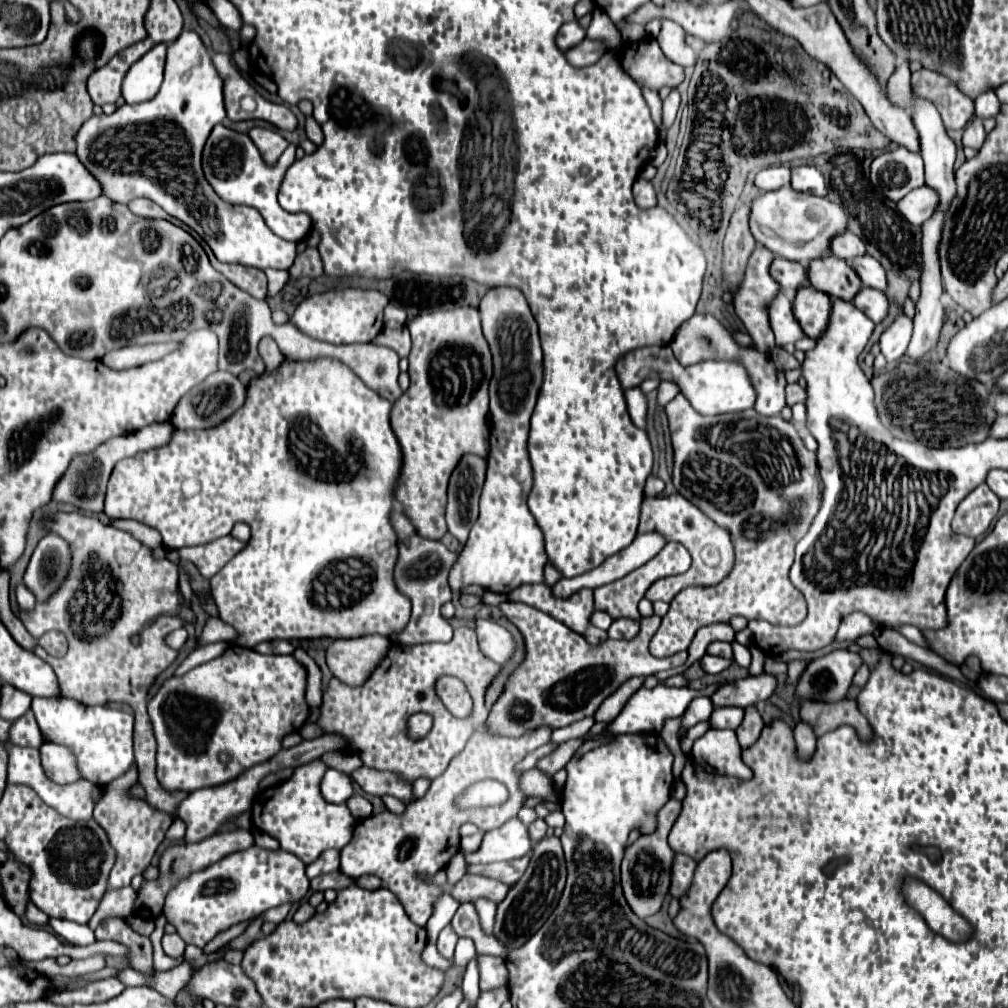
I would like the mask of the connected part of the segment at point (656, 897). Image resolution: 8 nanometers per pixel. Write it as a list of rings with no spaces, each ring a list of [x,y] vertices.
[[[668,800],[662,806],[662,810],[658,812],[656,832],[650,834],[650,836],[640,836],[624,854],[624,860],[622,860],[622,888],[624,888],[624,894],[626,894],[626,900],[628,900],[630,908],[642,920],[660,910],[660,906],[664,902],[664,896],[668,892],[670,866],[672,866],[672,858],[674,858],[674,850],[668,846],[668,834],[670,834],[674,822],[676,822],[680,810],[682,810],[680,800]]]

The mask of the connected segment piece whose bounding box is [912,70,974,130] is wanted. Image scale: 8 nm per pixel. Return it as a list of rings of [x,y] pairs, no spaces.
[[[916,70],[912,74],[914,94],[930,100],[942,116],[946,130],[962,130],[974,118],[974,102],[940,74]]]

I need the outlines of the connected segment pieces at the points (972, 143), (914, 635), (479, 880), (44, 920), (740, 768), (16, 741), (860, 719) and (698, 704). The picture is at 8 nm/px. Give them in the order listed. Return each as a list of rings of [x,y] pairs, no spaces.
[[[974,118],[966,130],[964,130],[964,138],[962,138],[962,144],[968,146],[968,148],[974,148],[976,152],[982,148],[984,144],[984,138],[986,138],[986,132],[982,128],[982,120],[980,118]]]
[[[904,624],[904,626],[898,626],[898,632],[900,632],[902,636],[906,636],[910,642],[914,642],[914,644],[918,644],[918,646],[924,646],[924,648],[926,648],[926,640],[924,640],[924,636],[920,634],[920,630],[918,630],[916,626]]]
[[[466,874],[458,882],[458,886],[454,886],[450,890],[450,894],[458,902],[474,902],[478,898],[488,898],[498,904],[508,894],[508,890],[510,888],[498,880],[492,880],[486,876],[476,876],[476,874]]]
[[[31,901],[28,902],[26,907],[27,921],[30,924],[42,926],[48,924],[49,917],[37,908]]]
[[[708,730],[694,742],[692,758],[716,770],[718,774],[730,774],[744,780],[750,780],[754,774],[746,764],[740,760],[740,744],[736,740],[734,730]]]
[[[28,710],[24,716],[12,722],[8,738],[12,746],[30,746],[30,748],[42,746],[42,734],[32,710]]]
[[[844,698],[840,702],[818,702],[818,700],[806,700],[800,708],[800,718],[804,722],[810,722],[816,728],[816,736],[822,736],[830,730],[836,730],[842,724],[850,724],[858,730],[860,738],[868,740],[872,738],[872,730],[864,714],[858,710],[856,700]]]
[[[694,698],[692,704],[688,706],[686,714],[682,716],[682,730],[688,730],[690,726],[698,724],[698,722],[704,722],[710,718],[714,706],[710,702],[710,698]]]

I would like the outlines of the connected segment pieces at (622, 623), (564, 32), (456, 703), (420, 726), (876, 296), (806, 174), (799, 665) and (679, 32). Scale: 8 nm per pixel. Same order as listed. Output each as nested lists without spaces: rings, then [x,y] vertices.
[[[618,618],[608,628],[608,636],[614,638],[614,640],[630,640],[630,638],[636,638],[634,634],[638,634],[638,630],[640,630],[638,620],[634,620],[634,618]]]
[[[568,22],[564,24],[560,30],[558,30],[558,36],[556,36],[556,46],[560,50],[568,50],[572,46],[576,46],[578,42],[582,42],[586,36],[586,30],[578,24],[578,22]]]
[[[440,676],[436,682],[436,690],[440,700],[444,702],[446,708],[452,708],[450,712],[458,718],[464,718],[472,710],[472,698],[466,692],[466,686],[454,676]]]
[[[414,714],[408,720],[408,734],[412,738],[420,738],[422,734],[430,732],[430,726],[432,726],[432,718],[430,716],[426,716],[426,714]]]
[[[864,288],[864,290],[860,290],[860,292],[854,296],[852,304],[854,304],[856,308],[860,308],[860,310],[862,310],[870,320],[874,320],[876,324],[878,324],[880,320],[884,320],[886,314],[888,314],[888,300],[886,300],[886,296],[884,296],[882,290]]]
[[[796,166],[790,174],[790,186],[796,192],[806,192],[814,196],[826,196],[828,194],[828,182],[824,180],[822,172],[814,166]]]
[[[790,660],[788,662],[788,682],[796,682],[800,674],[806,670],[808,660]]]
[[[662,20],[662,30],[660,30],[660,36],[658,36],[658,42],[660,42],[660,48],[662,52],[676,64],[688,68],[688,66],[694,66],[696,62],[696,54],[694,50],[686,44],[686,32],[682,26],[678,26],[676,22],[672,20]]]

